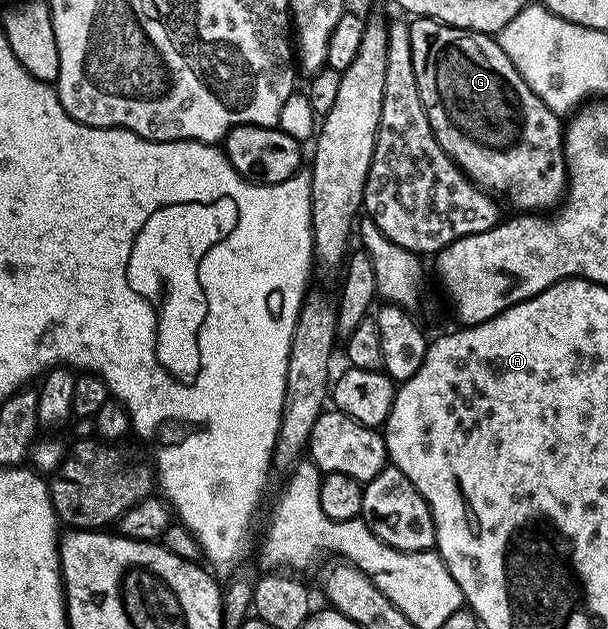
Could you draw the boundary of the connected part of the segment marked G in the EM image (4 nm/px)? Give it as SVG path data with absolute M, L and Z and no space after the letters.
M414 17L409 27L420 103L426 109L426 118L440 147L479 189L491 195L503 193L518 208L515 210L553 210L568 188L564 125L559 114L552 112L528 87L491 34L457 29L431 17Z

